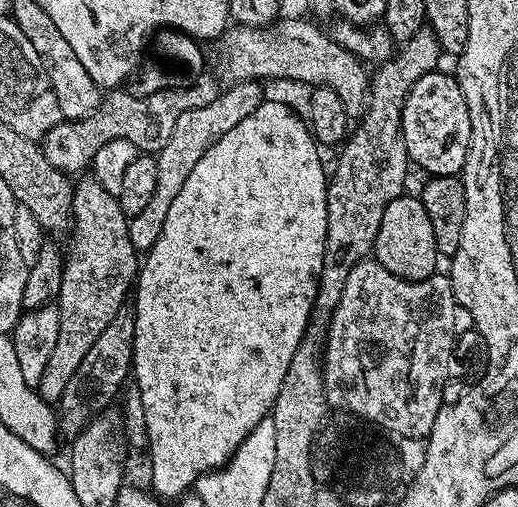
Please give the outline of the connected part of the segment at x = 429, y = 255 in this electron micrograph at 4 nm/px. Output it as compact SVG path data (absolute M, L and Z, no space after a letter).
M405 195L394 199L394 203L386 207L382 224L378 226L376 242L372 245L372 253L374 260L382 263L386 271L407 281L421 281L437 272L434 230L430 228L430 215L426 215L426 207L422 207L419 196Z

